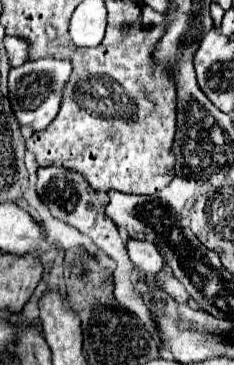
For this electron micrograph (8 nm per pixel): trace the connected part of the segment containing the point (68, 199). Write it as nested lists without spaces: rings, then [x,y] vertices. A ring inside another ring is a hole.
[[[41,167],[37,171],[37,193],[39,193],[41,201],[47,205],[47,209],[51,211],[53,217],[57,217],[59,221],[75,227],[83,235],[87,235],[101,251],[105,251],[115,261],[115,271],[113,271],[115,299],[121,305],[125,305],[129,311],[133,311],[145,323],[145,327],[151,333],[155,333],[155,323],[151,319],[151,311],[147,309],[147,305],[143,303],[139,293],[135,293],[135,289],[133,289],[133,273],[131,273],[133,263],[125,253],[125,243],[123,243],[117,227],[113,225],[113,221],[105,219],[105,215],[103,215],[105,207],[109,203],[109,197],[105,193],[99,193],[99,191],[91,189],[79,173],[75,173],[71,169],[65,169],[65,167],[45,167],[45,169]]]

